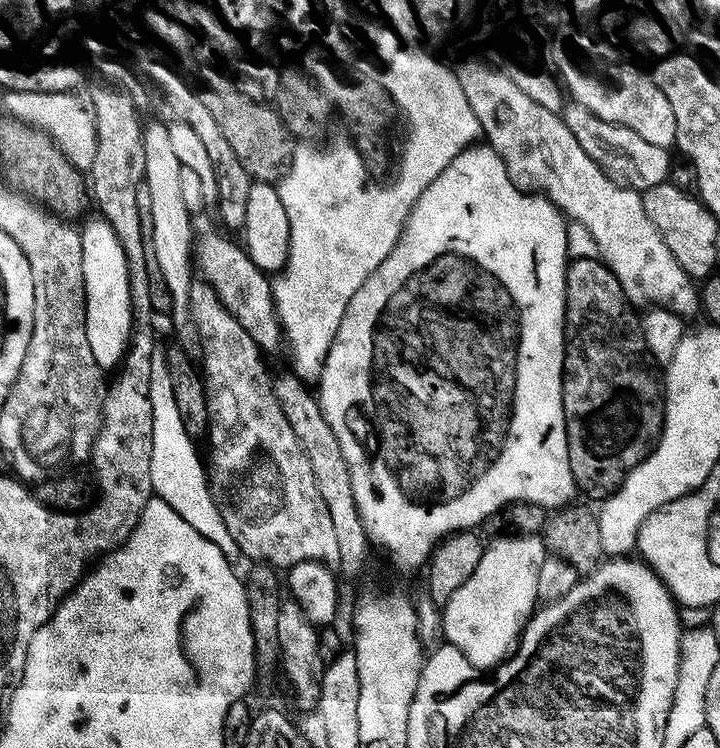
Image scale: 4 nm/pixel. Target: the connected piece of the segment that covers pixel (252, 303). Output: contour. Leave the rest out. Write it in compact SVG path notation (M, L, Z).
M208 232L197 239L194 244L194 264L199 275L220 295L222 306L238 318L238 326L250 334L250 338L265 353L281 347L282 333L280 319L276 313L276 303L272 297L272 280L258 266L254 266L247 251L232 240L219 236L216 232Z

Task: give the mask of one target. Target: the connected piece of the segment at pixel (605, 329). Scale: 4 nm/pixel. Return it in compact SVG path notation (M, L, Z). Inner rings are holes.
M581 256L573 259L564 269L564 389L562 390L562 402L564 403L564 425L566 426L566 438L568 439L568 457L570 458L570 470L574 474L574 482L581 493L589 496L589 501L603 502L616 493L622 486L624 479L644 459L652 453L657 440L660 439L662 427L662 372L656 369L657 361L650 354L644 337L644 326L641 317L636 316L632 304L628 301L629 293L617 276L609 270L608 265L599 258Z

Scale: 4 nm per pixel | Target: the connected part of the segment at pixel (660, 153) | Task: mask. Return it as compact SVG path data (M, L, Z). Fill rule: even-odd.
M575 102L563 105L562 117L570 134L574 134L574 138L578 138L578 146L582 146L582 150L590 158L594 158L596 165L615 184L622 184L625 188L643 190L650 186L663 184L669 179L669 149L646 142L645 138L634 134L634 130L630 130L626 126L615 125L614 122L606 122L602 118L590 114L590 110L586 110L586 106Z

